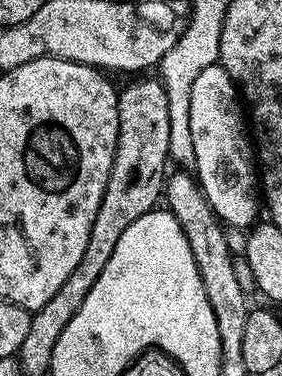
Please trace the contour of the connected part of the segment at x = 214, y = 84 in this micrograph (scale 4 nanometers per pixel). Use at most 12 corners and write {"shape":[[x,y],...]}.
{"shape":[[221,64],[192,84],[196,177],[219,222],[253,226],[260,174]]}

